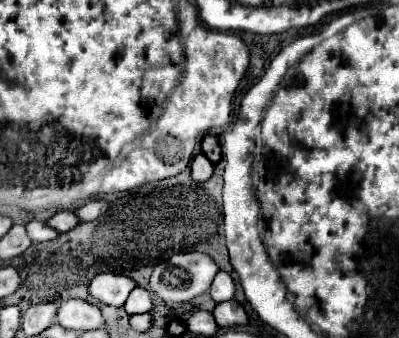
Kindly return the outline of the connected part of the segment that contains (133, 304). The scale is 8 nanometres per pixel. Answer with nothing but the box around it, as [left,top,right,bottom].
[124,286,152,316]

